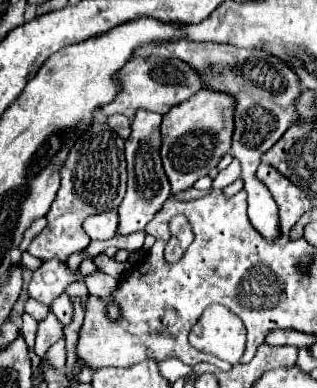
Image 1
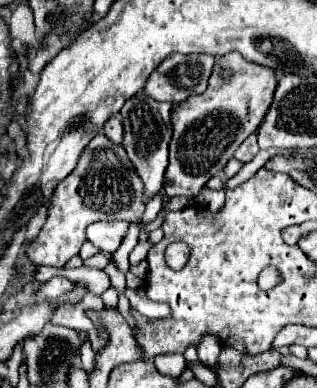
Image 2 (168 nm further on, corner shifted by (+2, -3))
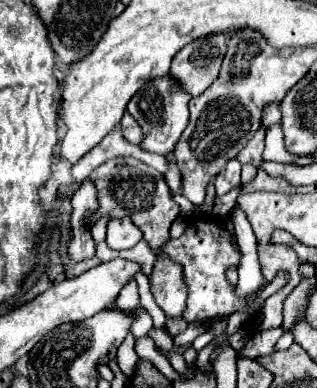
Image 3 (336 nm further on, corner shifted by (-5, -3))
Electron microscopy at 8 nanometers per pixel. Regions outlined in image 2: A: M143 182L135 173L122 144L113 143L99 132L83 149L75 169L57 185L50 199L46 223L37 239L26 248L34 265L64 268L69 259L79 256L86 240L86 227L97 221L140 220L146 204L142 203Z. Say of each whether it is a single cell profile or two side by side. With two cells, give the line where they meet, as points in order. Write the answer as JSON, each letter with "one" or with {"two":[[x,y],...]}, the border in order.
{"A":"one"}

